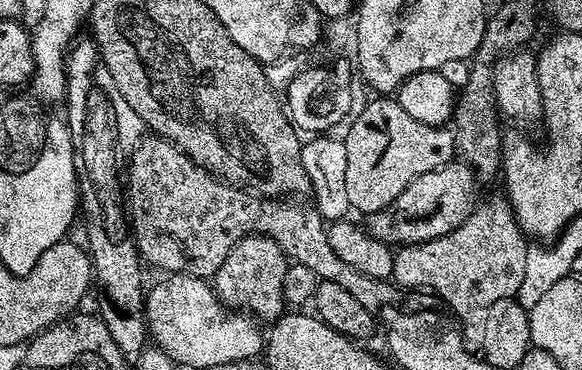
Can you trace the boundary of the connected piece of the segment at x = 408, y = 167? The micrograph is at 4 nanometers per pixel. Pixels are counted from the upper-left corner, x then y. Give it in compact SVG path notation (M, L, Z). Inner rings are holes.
M376 97L365 102L360 112L347 124L346 145L346 197L353 212L371 213L389 207L422 173L438 169L453 162L456 155L456 136L447 126L431 127L414 121L406 109L392 97Z

